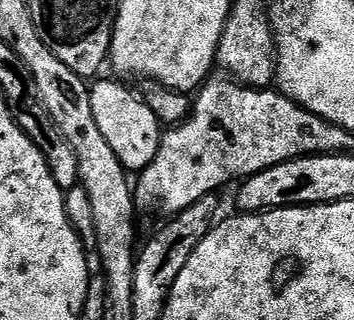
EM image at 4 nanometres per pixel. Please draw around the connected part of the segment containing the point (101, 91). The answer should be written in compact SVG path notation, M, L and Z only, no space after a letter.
M116 79L101 80L90 87L89 97L91 98L91 114L95 114L95 123L99 126L99 131L103 133L103 139L107 146L115 150L115 158L123 165L126 172L139 174L159 154L161 137L163 135L163 125L159 118L155 118L155 110L145 104L140 95L137 96L129 88L124 88Z

